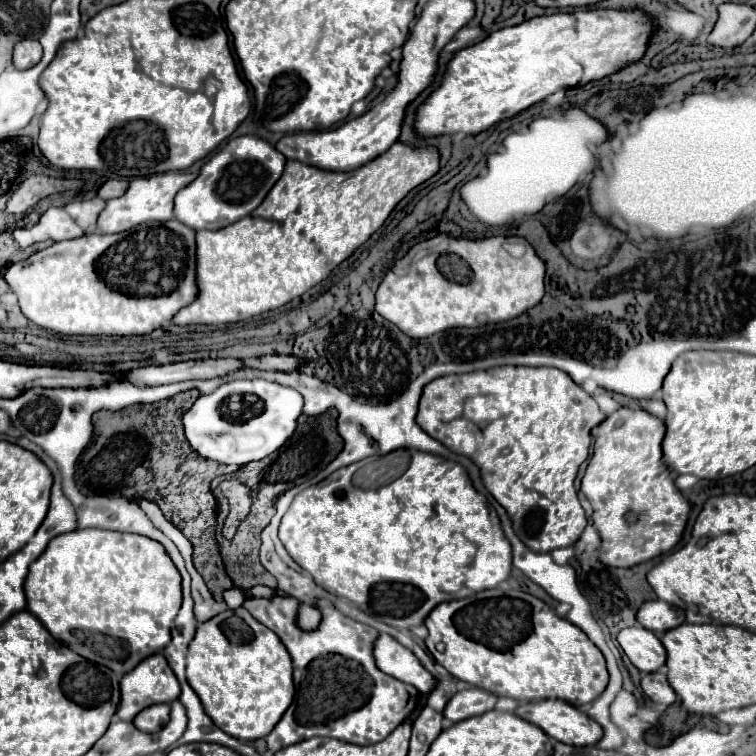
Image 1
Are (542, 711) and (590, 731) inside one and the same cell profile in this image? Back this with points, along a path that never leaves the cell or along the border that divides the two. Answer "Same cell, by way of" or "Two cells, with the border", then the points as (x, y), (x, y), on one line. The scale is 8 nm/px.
Same cell, by way of (562, 721)

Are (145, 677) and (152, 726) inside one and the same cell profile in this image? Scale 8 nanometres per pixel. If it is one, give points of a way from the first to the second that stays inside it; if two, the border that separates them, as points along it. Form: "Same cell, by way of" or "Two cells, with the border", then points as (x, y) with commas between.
Two cells, with the border (133, 721), (139, 712), (142, 712), (149, 706), (170, 703)

